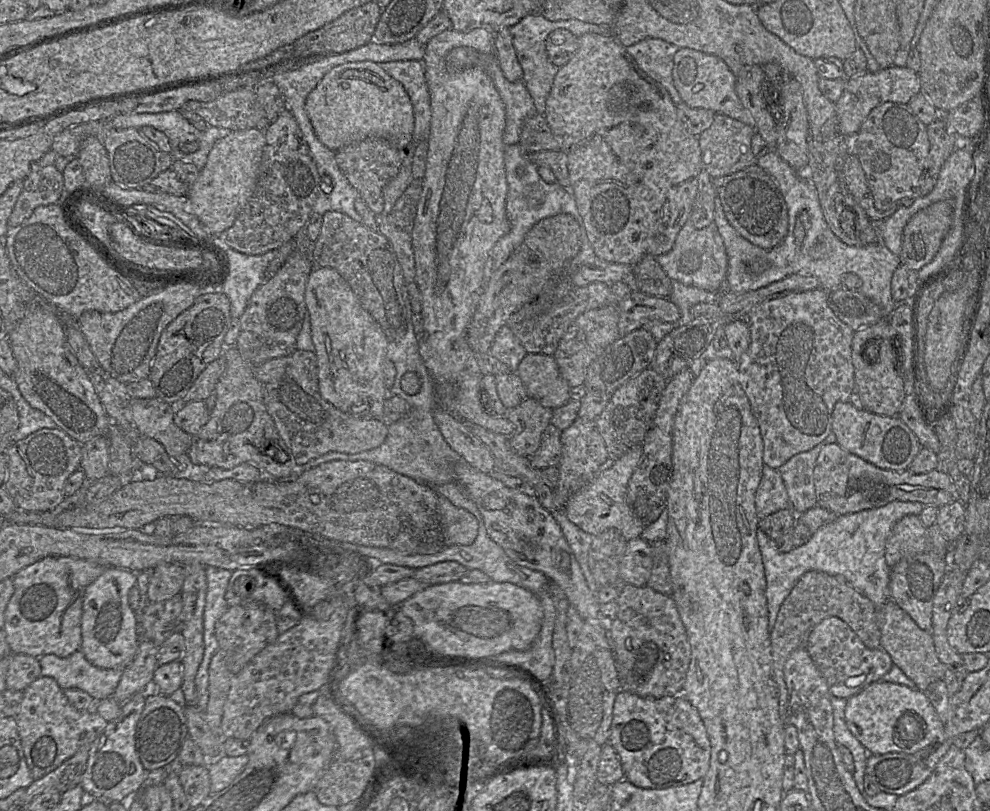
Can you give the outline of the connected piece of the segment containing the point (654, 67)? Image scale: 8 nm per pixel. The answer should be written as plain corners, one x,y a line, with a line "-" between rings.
646,38
626,48
638,67
668,91
675,105
684,103
672,76
673,58
678,49
678,46
657,38

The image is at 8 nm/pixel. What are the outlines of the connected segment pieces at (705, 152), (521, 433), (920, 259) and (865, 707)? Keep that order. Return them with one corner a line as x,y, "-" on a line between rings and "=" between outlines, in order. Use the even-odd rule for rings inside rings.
716,114
711,126
699,137
702,169
706,170
712,178
726,176
754,165
757,158
751,148
755,129
743,122
729,116
=
530,397
505,415
516,426
510,444
517,454
531,458
538,451
545,430
552,423
553,411
=
945,200
916,212
903,229
901,263
914,271
929,263
938,252
952,219
953,208
=
878,681
847,699
845,721
868,754
913,754
942,741
944,723
927,695
896,683

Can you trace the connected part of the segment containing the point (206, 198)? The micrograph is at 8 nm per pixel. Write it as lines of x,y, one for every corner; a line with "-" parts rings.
257,128
232,131
214,144
207,164
188,192
193,213
213,235
228,230
253,196
265,146
265,130

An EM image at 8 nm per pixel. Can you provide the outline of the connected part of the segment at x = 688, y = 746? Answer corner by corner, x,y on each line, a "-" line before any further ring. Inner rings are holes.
620,690
615,698
608,743
619,756
624,778
640,788
664,789
703,779
710,767
711,744
696,709
684,696
644,698

